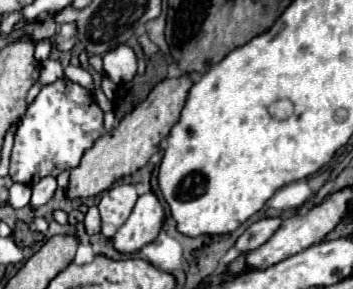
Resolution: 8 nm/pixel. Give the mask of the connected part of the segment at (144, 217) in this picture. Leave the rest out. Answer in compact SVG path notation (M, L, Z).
M153 193L139 195L127 223L113 237L115 249L121 253L139 251L159 235L164 219L164 209Z

